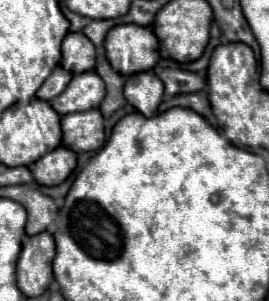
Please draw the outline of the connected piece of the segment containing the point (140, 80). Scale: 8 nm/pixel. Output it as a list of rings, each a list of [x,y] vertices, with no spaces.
[[[153,71],[135,73],[127,77],[125,99],[145,117],[153,117],[157,113],[161,97],[163,97],[163,81]]]

